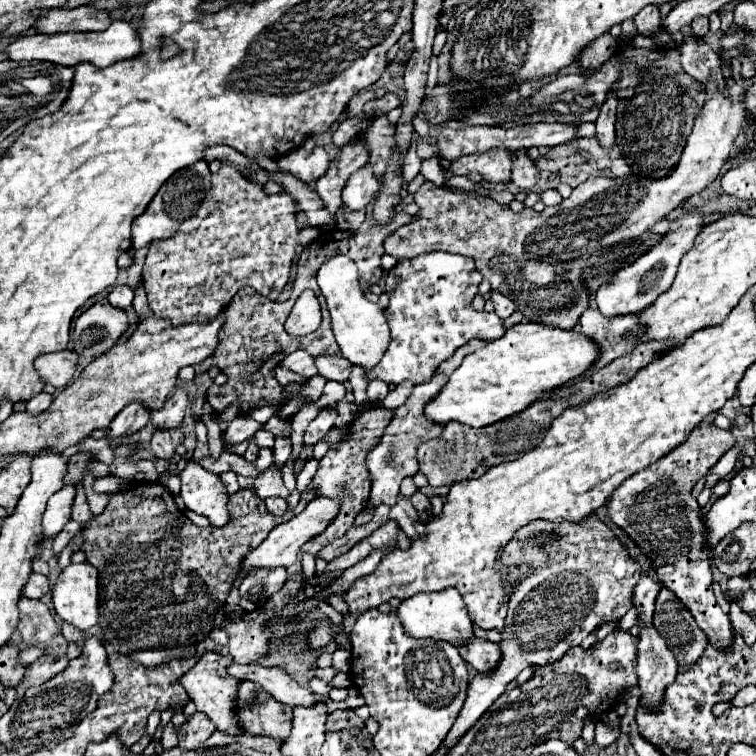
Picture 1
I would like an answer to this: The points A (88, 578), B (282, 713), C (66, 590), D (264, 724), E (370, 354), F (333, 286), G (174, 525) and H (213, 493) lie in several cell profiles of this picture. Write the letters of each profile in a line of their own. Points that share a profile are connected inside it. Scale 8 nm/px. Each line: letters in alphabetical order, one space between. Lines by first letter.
A C
B D
E F
G
H

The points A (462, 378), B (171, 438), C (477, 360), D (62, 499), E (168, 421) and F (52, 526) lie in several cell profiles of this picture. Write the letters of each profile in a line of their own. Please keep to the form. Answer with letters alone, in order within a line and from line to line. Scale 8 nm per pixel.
A C
B
D F
E

